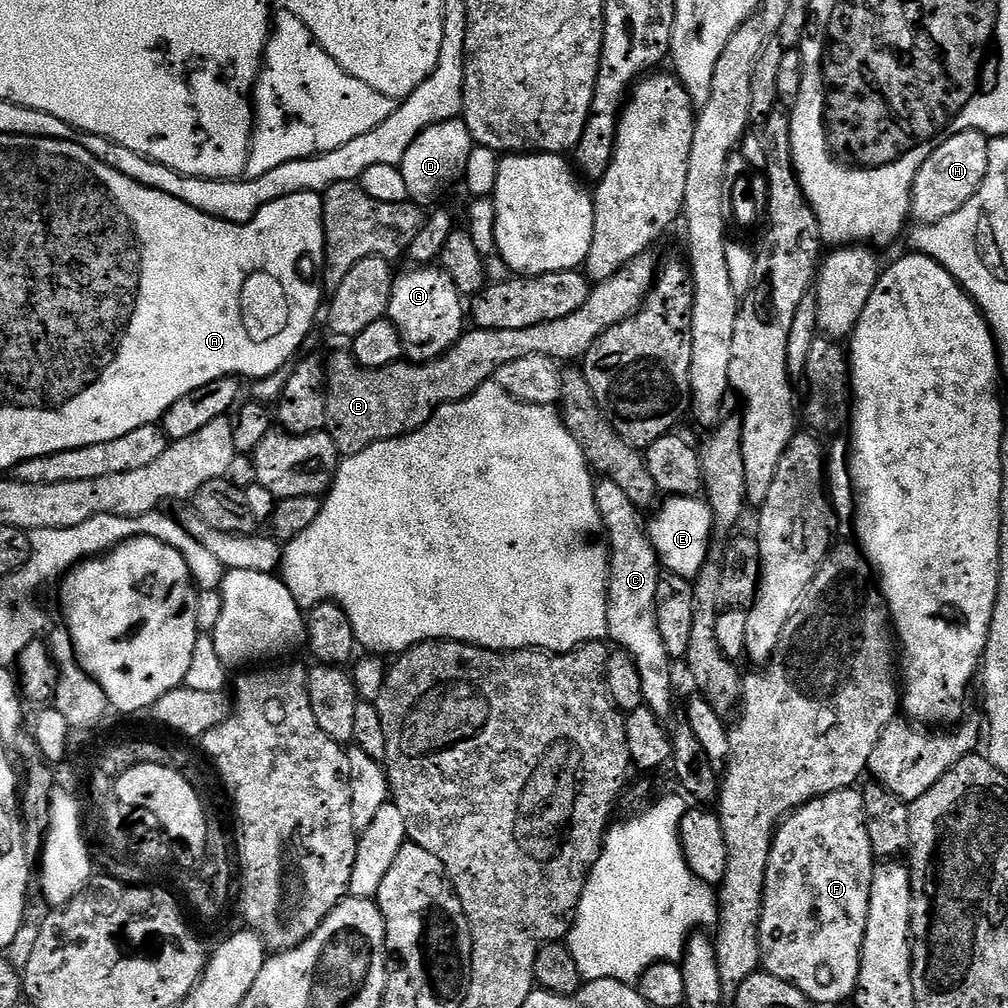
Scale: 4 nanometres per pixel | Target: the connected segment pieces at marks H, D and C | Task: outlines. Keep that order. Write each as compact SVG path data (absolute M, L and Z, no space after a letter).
M963 132L954 134L954 138L946 138L926 162L922 162L922 170L918 170L918 178L912 183L911 219L917 225L937 224L942 218L950 218L954 210L962 210L970 198L982 186L986 178L986 170L990 166L989 137L981 132Z
M462 118L432 124L411 143L403 162L398 165L411 203L432 206L450 184L459 181L464 174L467 159L476 147L475 140Z
M601 479L596 484L596 505L610 549L607 639L636 659L638 675L642 677L644 707L654 710L661 720L671 721L676 708L676 692L672 689L674 661L666 650L666 642L662 642L656 613L658 582L662 575L660 559L648 537L645 517L640 517L643 516L641 509L636 508L614 482Z

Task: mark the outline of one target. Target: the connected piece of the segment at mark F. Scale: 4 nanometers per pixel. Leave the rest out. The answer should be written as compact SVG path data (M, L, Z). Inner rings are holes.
M855 787L844 788L840 792L831 792L825 796L815 796L809 804L804 804L790 813L776 829L776 836L772 839L770 862L766 868L766 886L762 900L762 918L760 919L760 954L763 971L774 974L774 978L782 978L782 982L790 982L802 994L811 998L813 1005L840 1004L851 997L856 991L858 974L860 973L860 959L866 938L866 922L870 910L870 886L872 885L872 871L876 869L877 861L872 854L870 834L866 834L866 818L864 817L864 797Z

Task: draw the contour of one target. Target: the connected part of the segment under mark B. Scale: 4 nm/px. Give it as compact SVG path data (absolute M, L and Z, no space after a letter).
M655 251L638 254L614 278L599 281L589 291L582 310L555 322L538 322L526 330L465 331L459 342L436 360L425 364L401 362L385 368L364 368L351 351L336 352L326 360L327 432L344 456L353 456L378 442L416 432L444 404L453 404L472 396L495 377L506 362L542 354L557 362L583 361L584 355L618 322L626 322L644 304L658 275Z

